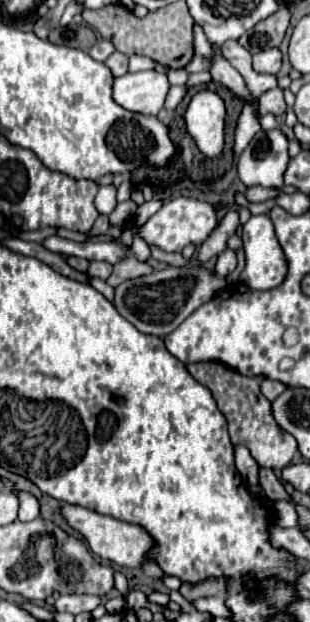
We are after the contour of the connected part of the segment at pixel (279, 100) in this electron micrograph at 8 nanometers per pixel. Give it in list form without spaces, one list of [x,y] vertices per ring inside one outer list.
[[[270,89],[270,99],[260,99],[260,113],[272,113],[272,115],[282,115],[286,113],[286,103],[284,103],[284,95],[282,89]]]

